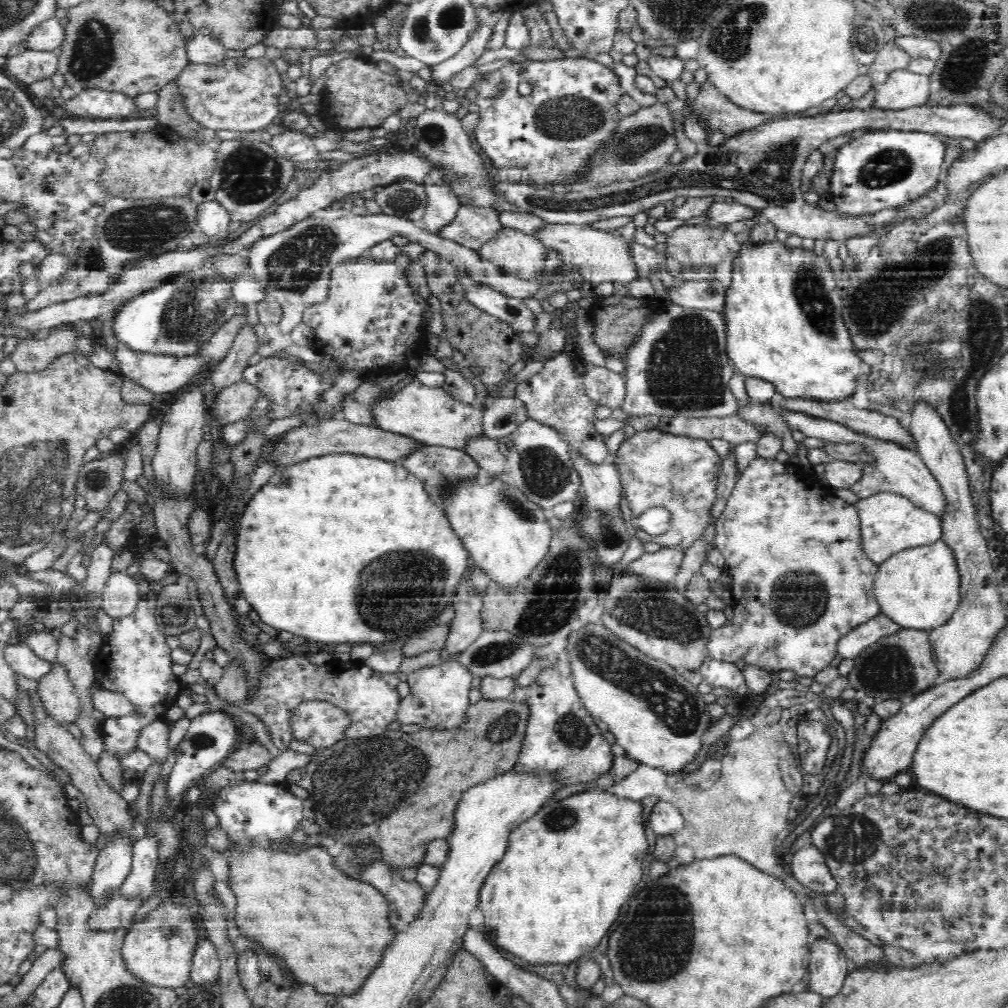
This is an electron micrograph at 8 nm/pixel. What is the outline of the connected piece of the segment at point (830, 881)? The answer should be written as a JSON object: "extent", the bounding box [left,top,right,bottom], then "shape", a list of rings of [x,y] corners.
{"extent":[790,844,837,892],"shape":[[[811,844],[797,850],[790,867],[793,877],[804,884],[808,891],[836,892],[837,882],[826,864],[824,853],[817,846]]]}

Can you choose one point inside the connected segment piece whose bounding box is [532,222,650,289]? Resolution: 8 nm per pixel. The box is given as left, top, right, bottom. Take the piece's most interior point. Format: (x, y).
(598, 256)

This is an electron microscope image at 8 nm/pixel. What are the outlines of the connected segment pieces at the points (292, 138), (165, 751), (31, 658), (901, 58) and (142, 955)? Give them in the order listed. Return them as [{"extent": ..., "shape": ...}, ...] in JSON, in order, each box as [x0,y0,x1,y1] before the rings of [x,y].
[{"extent":[269,130,318,167],"shape":[[[286,130],[285,133],[274,135],[269,145],[280,156],[301,167],[305,161],[317,159],[318,151],[312,144],[312,138],[301,131]]]},{"extent":[135,720,170,763],"shape":[[[165,720],[153,721],[138,731],[135,747],[146,752],[154,762],[164,763],[169,754],[169,730],[170,726]]]},{"extent":[3,642,50,680],"shape":[[[8,642],[3,650],[3,657],[6,664],[18,674],[27,679],[39,680],[50,670],[50,663],[44,662],[34,655],[32,649],[24,642]]]},{"extent":[867,40,911,86],"shape":[[[886,40],[883,48],[868,65],[867,76],[873,86],[884,84],[890,72],[906,69],[911,56],[899,48],[892,40]]]},{"extent":[120,899,199,989],"shape":[[[168,899],[163,906],[153,910],[141,922],[138,921],[130,926],[122,940],[122,948],[120,948],[126,969],[130,974],[148,984],[162,988],[175,989],[178,986],[183,986],[189,980],[192,952],[194,952],[194,944],[196,944],[196,934],[199,932],[198,918],[195,915],[190,915],[184,905],[176,906],[175,904],[178,902],[178,900]]]}]

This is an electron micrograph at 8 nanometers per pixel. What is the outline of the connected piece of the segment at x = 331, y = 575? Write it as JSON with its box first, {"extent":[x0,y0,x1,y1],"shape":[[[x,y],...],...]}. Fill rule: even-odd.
{"extent":[235,454,468,644],"shape":[[[327,454],[317,457],[312,457],[303,460],[299,463],[291,463],[283,471],[275,471],[275,473],[269,478],[265,486],[260,488],[257,493],[253,495],[241,519],[239,520],[238,527],[236,528],[236,556],[235,556],[235,571],[240,583],[242,596],[253,606],[253,610],[259,614],[261,620],[264,623],[276,628],[278,631],[286,630],[292,632],[294,635],[300,635],[309,640],[318,640],[323,643],[362,643],[370,642],[374,644],[383,644],[386,642],[394,642],[398,638],[406,638],[414,633],[420,632],[424,629],[430,628],[438,624],[438,618],[440,614],[444,612],[444,608],[448,604],[453,604],[453,598],[457,591],[457,586],[468,573],[468,551],[463,545],[462,539],[454,532],[452,525],[450,524],[449,518],[445,513],[445,509],[441,504],[434,500],[433,496],[426,491],[426,483],[422,482],[421,478],[418,478],[415,474],[412,474],[405,466],[399,467],[393,464],[393,461],[387,461],[384,459],[367,457],[364,455],[355,454]]]}

